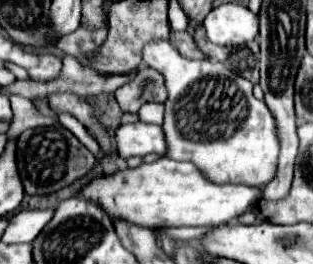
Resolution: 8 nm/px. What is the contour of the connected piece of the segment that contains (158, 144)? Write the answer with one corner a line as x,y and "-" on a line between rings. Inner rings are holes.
141,121
131,125
121,125
115,133
115,145
119,149
119,157
123,159
145,157
149,153
157,155
167,153
167,141
163,129
159,125
147,125

